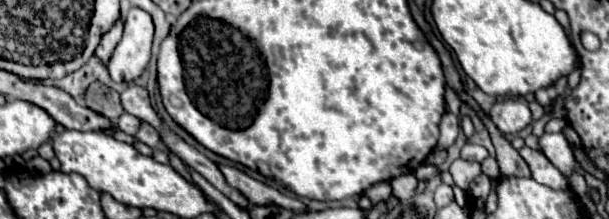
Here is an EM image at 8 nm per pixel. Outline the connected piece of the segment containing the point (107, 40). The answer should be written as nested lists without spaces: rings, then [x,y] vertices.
[[[117,19],[115,21],[115,25],[101,37],[101,41],[99,41],[99,47],[97,47],[97,51],[95,51],[95,55],[103,61],[103,63],[107,63],[109,61],[109,55],[113,53],[113,49],[115,49],[115,45],[119,43],[119,39],[121,39],[121,33],[123,33],[123,19]]]

